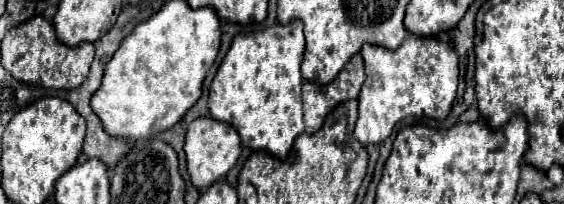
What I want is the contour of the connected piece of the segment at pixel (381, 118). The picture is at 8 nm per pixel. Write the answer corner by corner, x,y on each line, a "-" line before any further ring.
410,34
398,50
388,50
372,44
362,46
366,80
358,94
358,122
354,138
360,144
384,142
394,126
408,116
426,116
444,120
450,114
458,88
458,54
450,44
438,38
420,38

